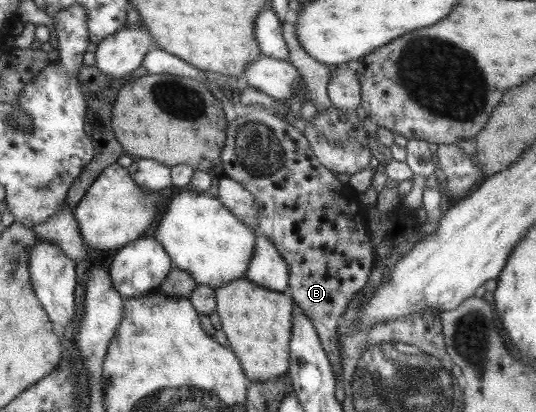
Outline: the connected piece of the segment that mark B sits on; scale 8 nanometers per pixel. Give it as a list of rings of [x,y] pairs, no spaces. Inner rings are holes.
[[[262,107],[229,122],[222,164],[222,175],[239,182],[255,198],[259,209],[256,232],[273,242],[287,262],[287,293],[311,319],[338,385],[338,324],[352,297],[370,279],[375,261],[374,246],[366,235],[365,211],[358,205],[346,205],[348,189],[315,157],[301,126],[291,125]]]

